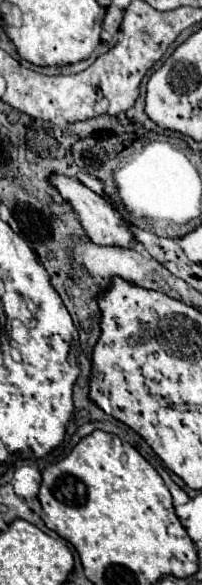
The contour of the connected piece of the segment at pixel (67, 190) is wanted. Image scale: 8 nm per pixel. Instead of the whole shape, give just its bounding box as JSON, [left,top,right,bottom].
[51,175,135,247]

